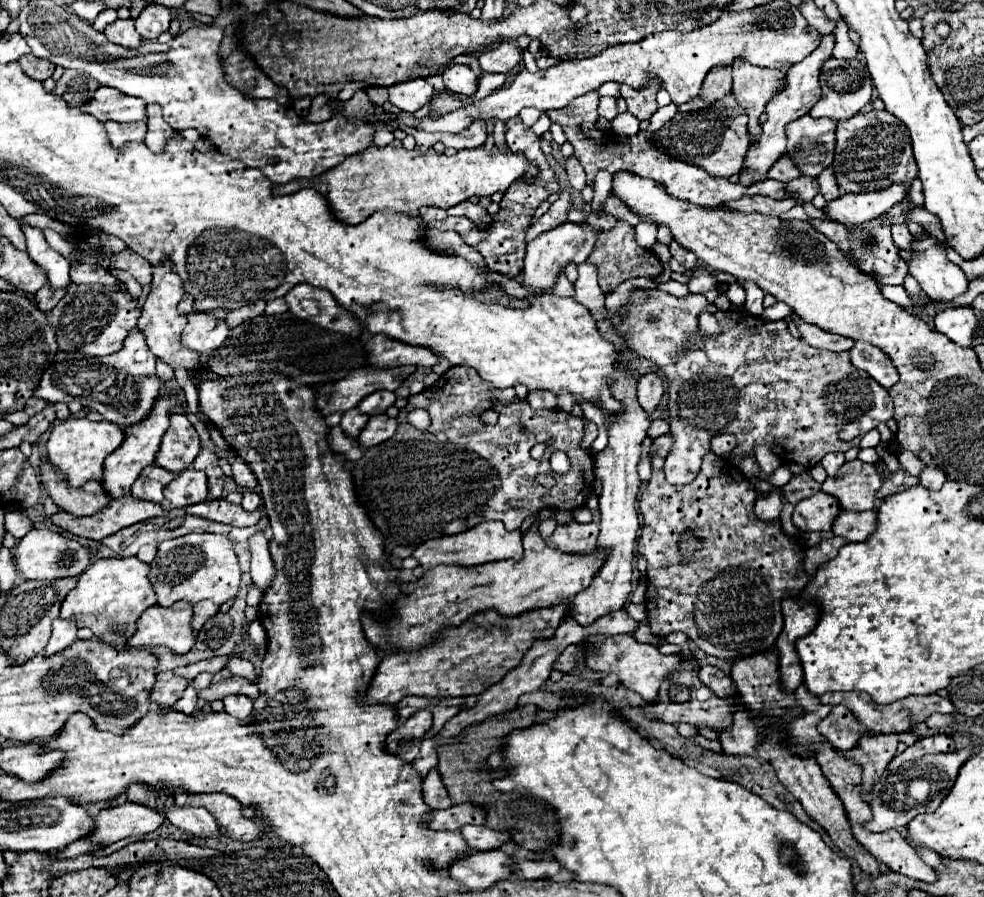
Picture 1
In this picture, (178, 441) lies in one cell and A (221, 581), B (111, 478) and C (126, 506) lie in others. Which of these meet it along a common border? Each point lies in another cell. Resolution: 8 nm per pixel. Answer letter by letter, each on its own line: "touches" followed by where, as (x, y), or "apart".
A: apart
B: touches (163, 436)
C: apart

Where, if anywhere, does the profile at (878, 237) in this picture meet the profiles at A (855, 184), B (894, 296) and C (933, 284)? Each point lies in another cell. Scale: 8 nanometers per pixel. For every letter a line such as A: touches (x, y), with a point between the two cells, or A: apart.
A: apart
B: touches (891, 284)
C: touches (906, 264)

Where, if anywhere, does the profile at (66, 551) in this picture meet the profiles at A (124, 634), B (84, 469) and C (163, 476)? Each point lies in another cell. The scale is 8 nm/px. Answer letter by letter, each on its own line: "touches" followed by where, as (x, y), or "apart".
A: touches (87, 568)
B: apart
C: apart

